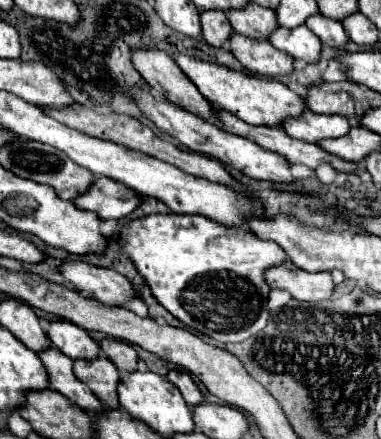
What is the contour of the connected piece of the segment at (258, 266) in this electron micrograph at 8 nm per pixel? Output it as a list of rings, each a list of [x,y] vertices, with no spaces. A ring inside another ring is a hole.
[[[170,213],[170,215],[150,215],[150,217],[144,217],[144,219],[136,219],[132,223],[128,223],[122,231],[122,237],[120,237],[120,245],[122,245],[122,251],[134,261],[138,273],[146,279],[148,287],[152,289],[154,297],[176,317],[180,319],[184,325],[188,325],[190,329],[196,329],[198,333],[202,335],[208,335],[210,339],[216,339],[220,343],[234,343],[234,341],[244,341],[252,335],[256,335],[258,331],[264,329],[266,321],[268,321],[268,307],[266,307],[266,301],[268,301],[268,295],[270,295],[270,285],[266,283],[264,279],[264,271],[270,269],[270,267],[276,267],[276,265],[282,265],[288,261],[284,249],[280,249],[280,245],[276,245],[274,241],[260,241],[248,227],[242,227],[242,225],[236,225],[236,227],[228,227],[228,225],[222,225],[218,221],[212,221],[204,215],[176,215],[176,213]]]

